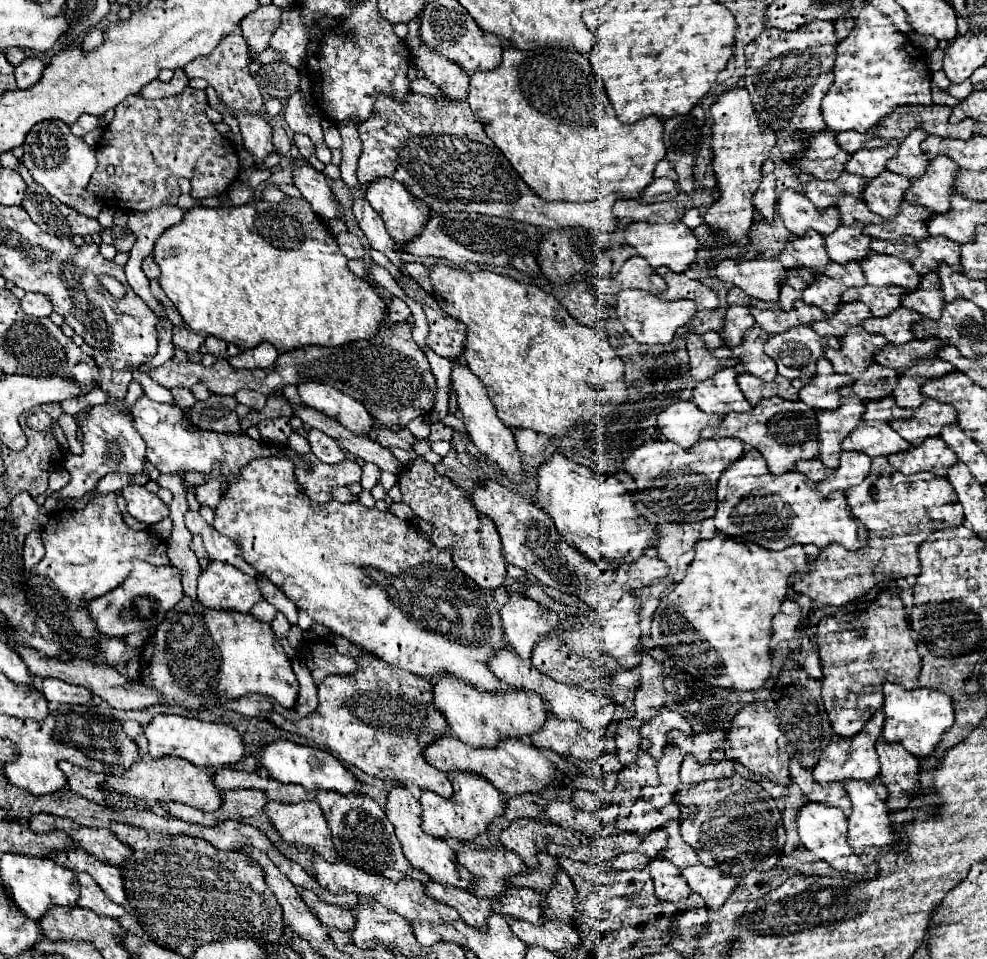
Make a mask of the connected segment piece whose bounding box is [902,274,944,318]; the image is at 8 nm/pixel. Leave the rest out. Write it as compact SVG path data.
M932 274L932 278L928 282L922 282L914 292L906 292L906 296L902 296L902 306L912 308L924 316L938 318L944 304L944 296L942 292L938 292L938 286L932 284L934 280L936 278Z

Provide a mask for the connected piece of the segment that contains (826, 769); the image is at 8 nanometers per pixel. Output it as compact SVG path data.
M878 710L862 728L862 732L850 736L850 738L840 738L840 736L832 736L830 744L824 748L818 766L812 768L812 776L818 784L830 784L830 782L842 782L846 778L852 780L868 780L872 782L878 776L878 756L874 750L876 740L882 734L882 724L884 724L884 712Z

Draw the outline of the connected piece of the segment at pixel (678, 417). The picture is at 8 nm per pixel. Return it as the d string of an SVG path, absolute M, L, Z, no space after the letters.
M690 400L672 402L656 418L656 426L660 428L660 434L666 436L670 442L676 442L682 448L694 446L700 438L702 428L718 426L718 424L720 424L718 416L702 412Z

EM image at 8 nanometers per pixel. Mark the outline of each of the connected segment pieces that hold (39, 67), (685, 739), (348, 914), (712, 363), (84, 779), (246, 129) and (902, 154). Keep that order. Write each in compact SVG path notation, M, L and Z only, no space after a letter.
M38 56L26 58L20 66L16 66L16 84L18 84L18 88L34 86L42 78L44 68L46 68L46 62L42 58L38 58Z
M672 730L668 732L668 742L676 744L686 754L692 754L698 762L708 762L710 760L710 752L720 748L720 742L726 740L726 733L722 730L715 730L710 732L698 732L698 734L682 734L680 730Z
M302 896L302 900L308 904L308 908L318 916L318 920L324 926L328 924L328 926L334 926L334 928L348 932L356 922L352 910L348 910L348 908L338 908L338 906L326 904L318 896Z
M688 334L686 348L688 348L688 356L690 356L690 374L696 380L710 378L710 376L714 376L714 372L718 372L726 366L736 366L738 364L736 358L718 360L714 356L710 356L710 352L704 348L704 342L698 334Z
M60 762L58 766L66 774L68 786L74 792L78 792L80 796L84 796L84 798L88 798L88 800L92 800L96 804L104 804L104 790L102 790L102 784L106 780L104 774L78 768L78 766L70 764L70 762Z
M252 112L238 116L238 122L246 150L250 150L256 158L256 164L260 164L268 154L274 152L272 126L268 118L264 118L262 112Z
M914 128L914 132L910 132L910 136L906 136L906 140L900 142L898 146L898 156L890 158L886 162L886 168L890 172L896 172L896 174L902 174L906 178L914 178L914 176L920 176L924 174L926 170L926 156L924 152L920 150L920 142L926 138L928 134L922 132L922 128Z

